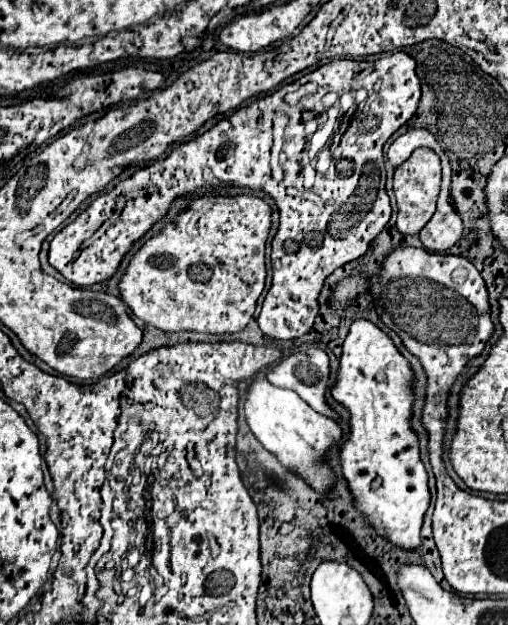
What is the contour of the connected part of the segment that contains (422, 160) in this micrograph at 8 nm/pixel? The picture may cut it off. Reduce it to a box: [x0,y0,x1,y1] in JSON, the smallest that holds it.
[393,149,441,235]

